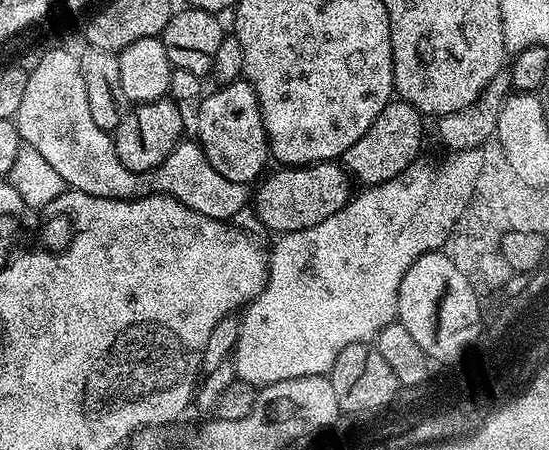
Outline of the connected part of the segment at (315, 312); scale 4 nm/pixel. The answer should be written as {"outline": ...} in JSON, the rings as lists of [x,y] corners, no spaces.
{"outline":[[[468,147],[448,154],[448,159],[440,167],[426,167],[423,161],[416,161],[404,169],[397,177],[379,183],[376,187],[364,186],[360,190],[363,191],[360,195],[359,192],[352,194],[351,198],[347,200],[347,204],[337,213],[333,213],[333,217],[325,217],[325,221],[321,221],[309,229],[282,232],[276,238],[279,240],[276,241],[275,248],[270,248],[269,251],[267,282],[263,284],[263,290],[250,303],[246,304],[245,310],[239,319],[239,336],[233,352],[235,374],[238,382],[248,383],[256,387],[256,389],[260,389],[273,385],[275,382],[289,381],[291,378],[309,377],[310,375],[326,376],[333,369],[333,361],[337,361],[337,353],[341,353],[341,349],[345,349],[345,345],[366,343],[374,340],[381,328],[396,322],[399,314],[401,281],[405,277],[405,273],[409,273],[409,265],[413,265],[413,261],[417,261],[425,253],[440,250],[444,246],[448,233],[454,229],[459,218],[462,217],[467,207],[476,198],[478,178],[481,175],[481,167],[485,162],[483,153],[478,147]]]}

